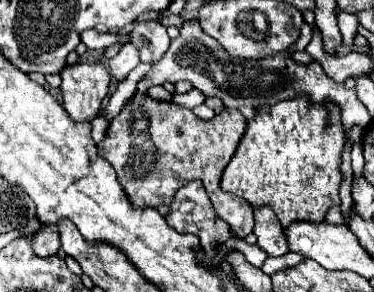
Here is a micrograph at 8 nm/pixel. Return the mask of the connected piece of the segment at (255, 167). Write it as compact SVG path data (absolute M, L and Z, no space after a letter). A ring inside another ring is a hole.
M300 95L298 99L290 99L286 103L276 103L272 107L260 107L256 117L248 121L246 133L232 161L224 169L220 187L226 193L234 193L246 199L254 209L262 205L272 207L272 211L276 213L284 229L294 221L322 223L326 211L334 205L340 205L338 189L342 183L342 173L340 173L342 149L344 149L344 129L340 123L338 105L310 103L306 95ZM328 119L332 119L332 125L326 125Z

